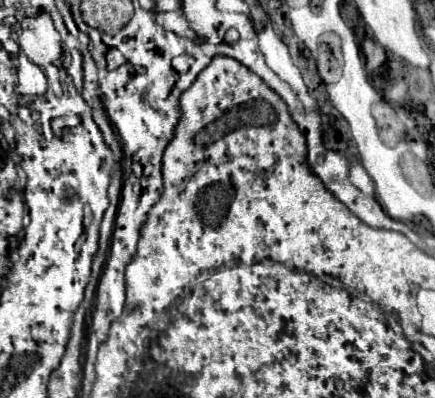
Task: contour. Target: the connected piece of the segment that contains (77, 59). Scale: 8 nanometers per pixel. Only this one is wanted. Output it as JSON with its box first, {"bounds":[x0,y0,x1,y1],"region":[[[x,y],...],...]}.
{"bounds":[68,48,83,92],"region":[[[77,48],[73,49],[71,51],[71,57],[72,57],[72,62],[70,67],[68,67],[68,73],[72,77],[72,81],[77,88],[77,90],[80,92],[83,87],[83,59],[82,55],[77,50]]]}

